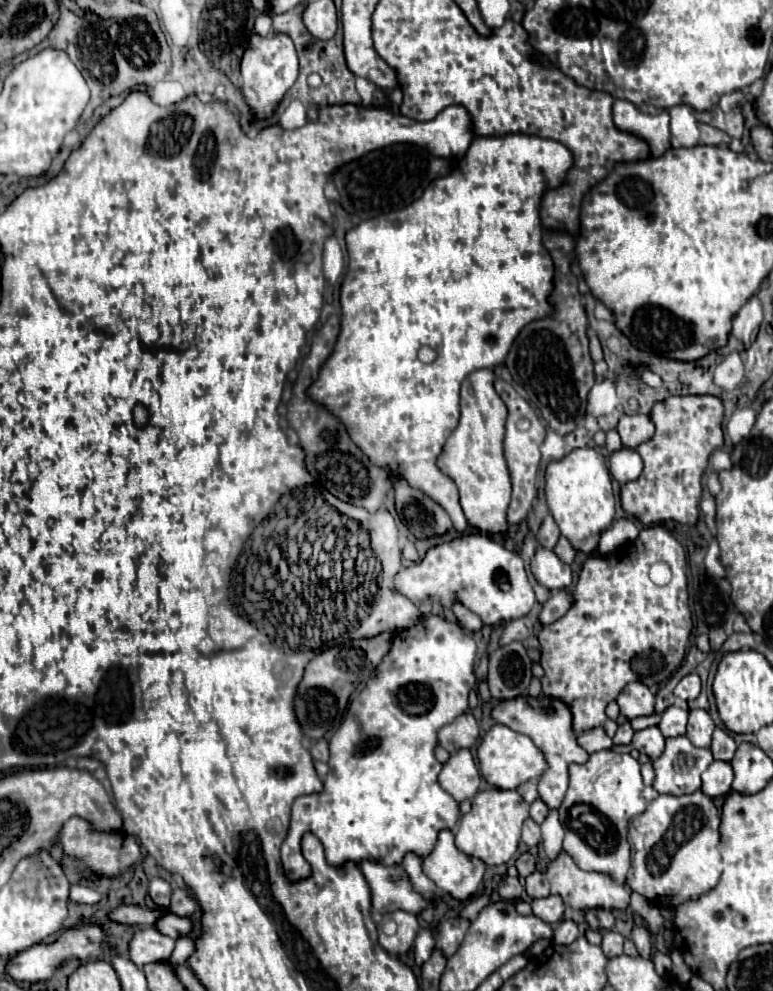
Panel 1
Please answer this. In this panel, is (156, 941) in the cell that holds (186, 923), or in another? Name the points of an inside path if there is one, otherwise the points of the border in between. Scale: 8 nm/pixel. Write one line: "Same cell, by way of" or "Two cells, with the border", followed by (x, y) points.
Two cells, with the border (155, 926), (160, 932), (162, 932), (162, 934), (165, 934), (167, 937), (170, 937), (171, 939), (174, 939), (176, 942)

